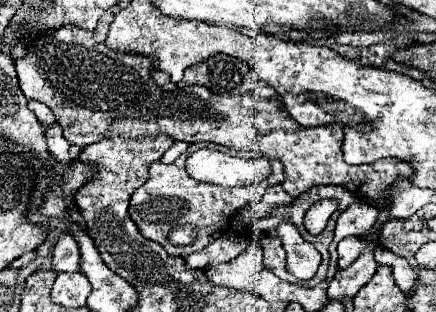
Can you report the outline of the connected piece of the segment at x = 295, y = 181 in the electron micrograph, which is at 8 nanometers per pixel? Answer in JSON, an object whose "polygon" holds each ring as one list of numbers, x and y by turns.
{"polygon":[[64,26,56,32,46,32,44,36,34,38,28,44,28,56,16,60,16,74,24,96,28,100,38,100,46,104,54,112,58,124,64,130,64,138,70,144,88,146,104,138,118,138,118,136,142,138,150,134,168,134,174,140,184,140,188,144,216,142,232,150,254,150,262,152,268,158,278,158,284,164,286,178,282,182,282,188,294,198,318,184,338,184,346,186,346,190,356,194,360,200,380,200,380,196,386,196,386,188,392,184,392,180,410,178,412,174,408,162,394,158,382,158,376,160,374,164,360,164,360,166,346,164,342,158,344,134,342,128,336,124,304,128,296,120,284,116,274,102,260,98,258,94,218,96,212,94,206,86,186,86,182,90,164,92,160,86,152,84,150,72,152,72,152,58,130,56,108,48,98,48,92,32,76,26]]}

